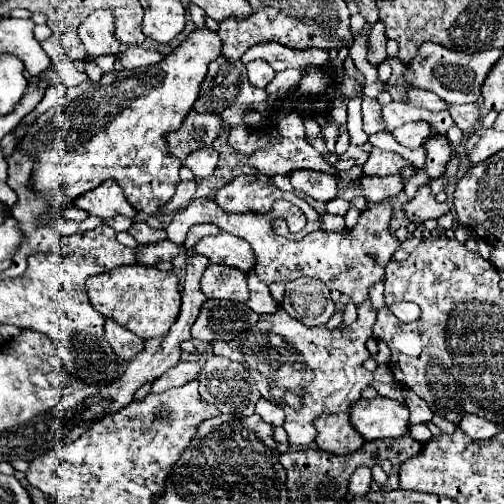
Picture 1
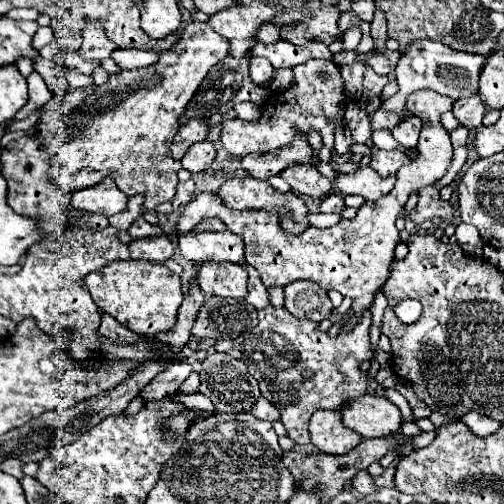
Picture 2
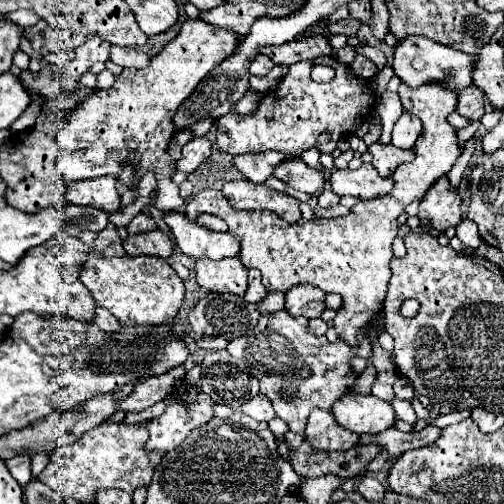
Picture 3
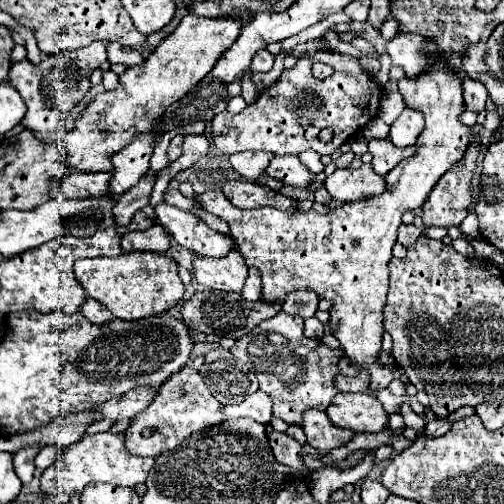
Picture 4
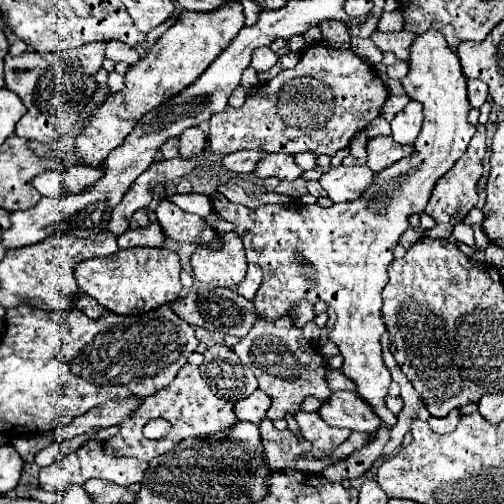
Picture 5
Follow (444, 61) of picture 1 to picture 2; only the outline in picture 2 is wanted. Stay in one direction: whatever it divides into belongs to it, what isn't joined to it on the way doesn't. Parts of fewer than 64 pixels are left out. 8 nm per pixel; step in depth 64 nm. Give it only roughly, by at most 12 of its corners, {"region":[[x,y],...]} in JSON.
{"region":[[436,40],[400,54],[400,90],[380,108],[396,114],[406,96],[430,88],[452,100],[478,92],[486,56]]}

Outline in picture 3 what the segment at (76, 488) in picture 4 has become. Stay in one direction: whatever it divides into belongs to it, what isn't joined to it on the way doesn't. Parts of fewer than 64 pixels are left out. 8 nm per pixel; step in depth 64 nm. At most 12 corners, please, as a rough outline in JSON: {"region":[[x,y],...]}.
{"region":[[100,424],[38,476],[62,498],[148,486],[162,452],[140,424]]}

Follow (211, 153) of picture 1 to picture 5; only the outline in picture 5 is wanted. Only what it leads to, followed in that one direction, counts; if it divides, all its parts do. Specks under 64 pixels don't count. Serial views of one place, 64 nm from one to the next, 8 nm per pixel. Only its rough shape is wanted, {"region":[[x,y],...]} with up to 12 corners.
{"region":[[198,126],[180,134],[180,156],[202,152],[206,134]]}

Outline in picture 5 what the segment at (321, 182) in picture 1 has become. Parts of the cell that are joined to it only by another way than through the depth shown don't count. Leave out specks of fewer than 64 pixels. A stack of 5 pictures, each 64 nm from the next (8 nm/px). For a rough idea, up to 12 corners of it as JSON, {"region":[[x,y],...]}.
{"region":[[262,152],[254,176],[296,180],[294,156]]}

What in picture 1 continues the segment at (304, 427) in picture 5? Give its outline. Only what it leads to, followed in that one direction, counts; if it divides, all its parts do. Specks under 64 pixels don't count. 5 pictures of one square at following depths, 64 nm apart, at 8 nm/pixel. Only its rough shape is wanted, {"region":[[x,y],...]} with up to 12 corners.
{"region":[[348,414],[316,418],[316,446],[348,454],[364,444]]}

